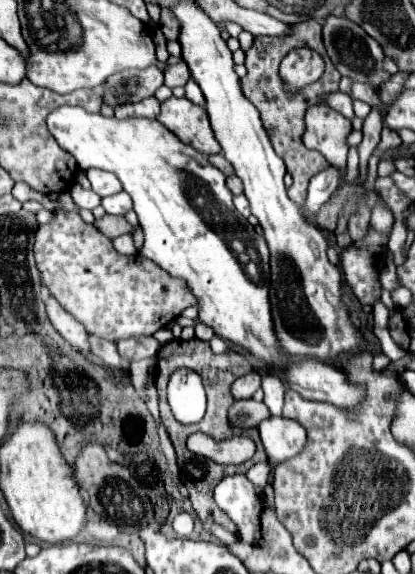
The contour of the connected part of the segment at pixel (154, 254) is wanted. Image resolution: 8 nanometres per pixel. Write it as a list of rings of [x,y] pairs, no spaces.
[[[62,105],[46,117],[46,125],[50,135],[56,137],[58,145],[76,159],[82,171],[96,167],[118,175],[124,191],[134,201],[134,211],[146,237],[138,253],[160,265],[170,275],[180,277],[188,283],[200,305],[198,321],[210,325],[218,337],[234,341],[240,347],[248,349],[264,365],[280,367],[282,351],[272,329],[272,315],[268,303],[268,247],[264,237],[260,237],[254,227],[236,211],[232,203],[232,193],[224,183],[224,173],[212,167],[204,153],[180,143],[180,139],[176,139],[176,135],[172,135],[156,119],[118,119],[106,117],[102,113],[90,113],[78,105]]]

